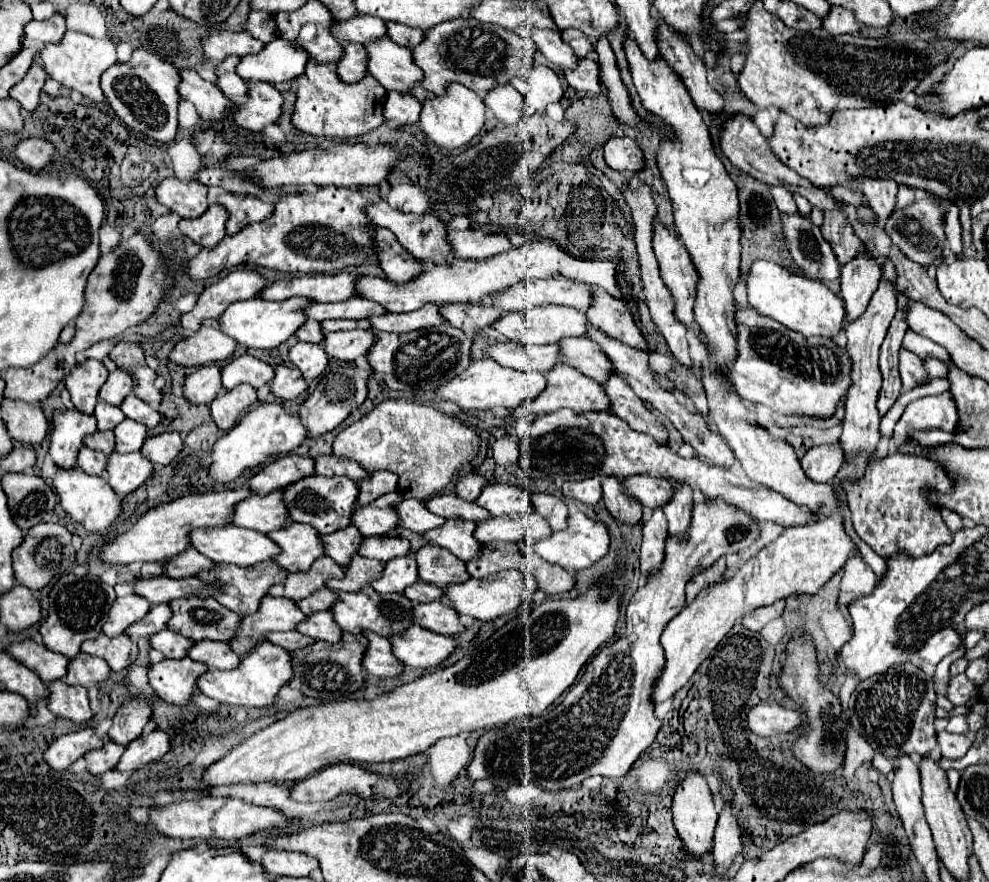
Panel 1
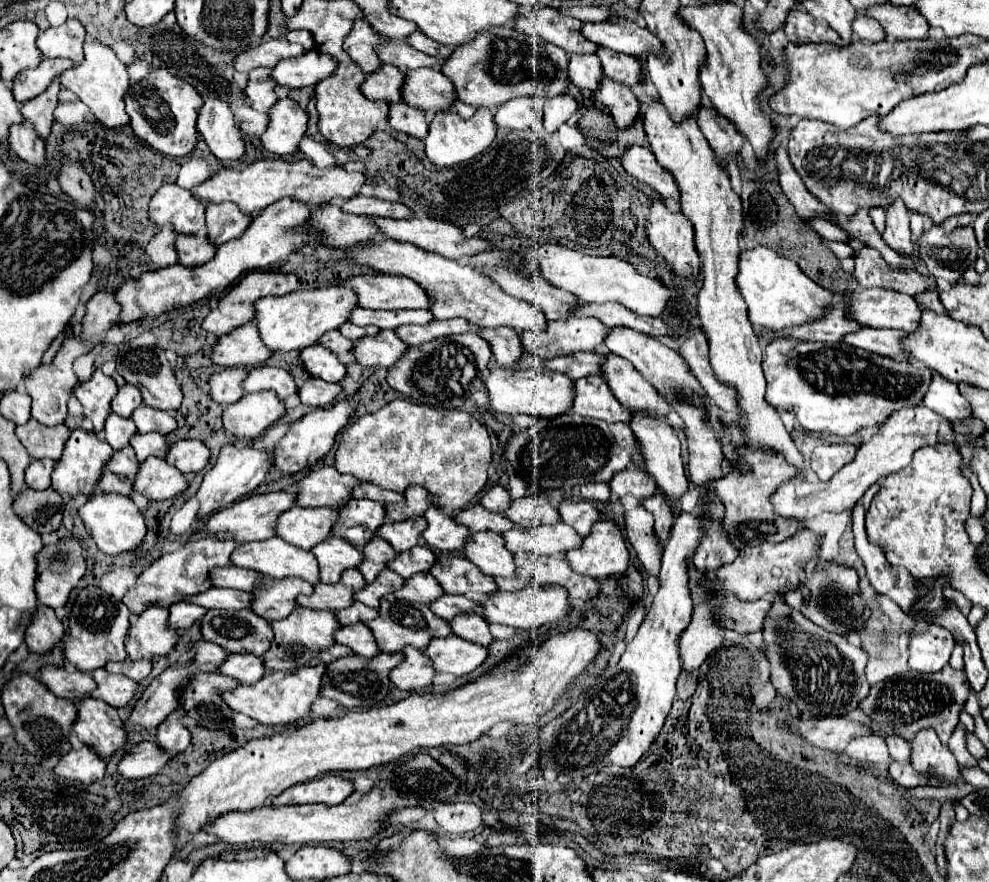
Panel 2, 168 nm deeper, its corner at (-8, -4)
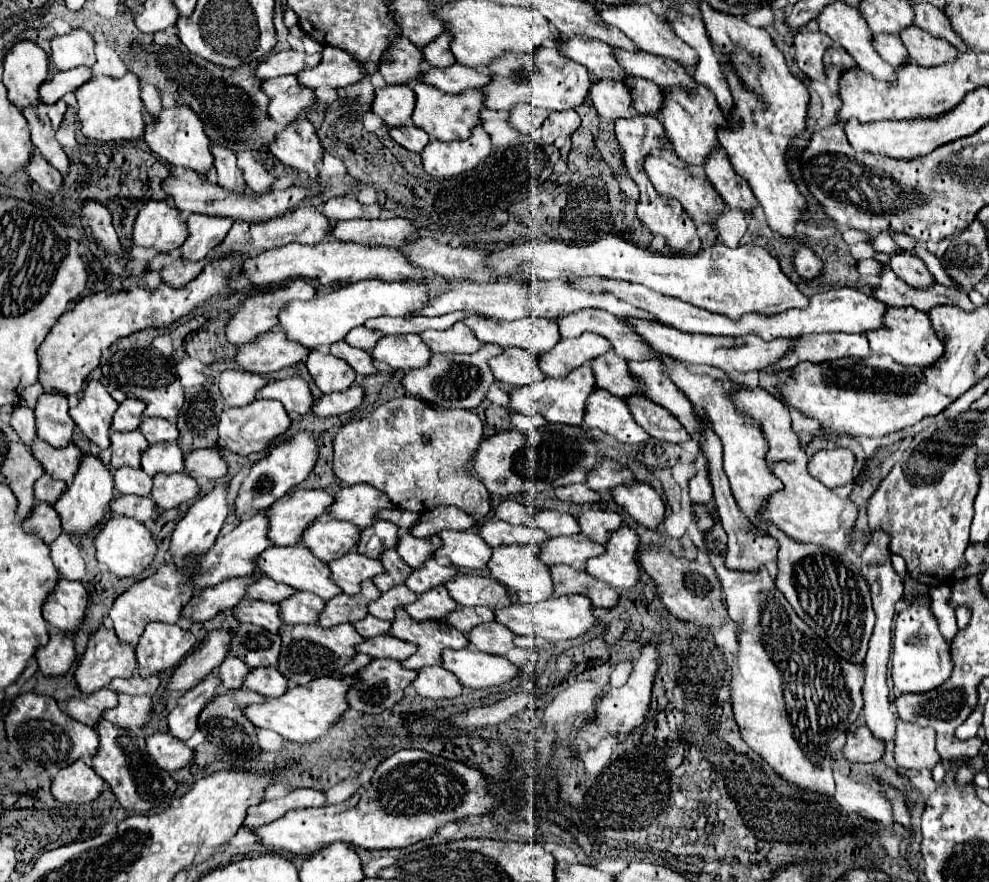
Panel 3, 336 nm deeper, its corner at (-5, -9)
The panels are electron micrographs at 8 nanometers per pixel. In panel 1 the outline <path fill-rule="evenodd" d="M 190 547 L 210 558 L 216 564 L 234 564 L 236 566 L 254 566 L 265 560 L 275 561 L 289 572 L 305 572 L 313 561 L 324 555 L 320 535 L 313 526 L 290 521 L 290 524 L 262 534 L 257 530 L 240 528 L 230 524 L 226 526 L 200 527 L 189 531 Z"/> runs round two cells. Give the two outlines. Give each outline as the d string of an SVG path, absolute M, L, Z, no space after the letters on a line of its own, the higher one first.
M290 521L290 524L266 532L266 535L280 550L273 561L289 572L305 572L313 561L324 555L320 535L313 526Z
M230 524L220 527L208 526L190 530L188 539L190 547L195 548L200 554L205 555L206 558L210 558L210 561L216 562L216 564L223 563L249 567L265 560L271 560L280 552L277 544L274 544L272 539L267 537L266 534Z

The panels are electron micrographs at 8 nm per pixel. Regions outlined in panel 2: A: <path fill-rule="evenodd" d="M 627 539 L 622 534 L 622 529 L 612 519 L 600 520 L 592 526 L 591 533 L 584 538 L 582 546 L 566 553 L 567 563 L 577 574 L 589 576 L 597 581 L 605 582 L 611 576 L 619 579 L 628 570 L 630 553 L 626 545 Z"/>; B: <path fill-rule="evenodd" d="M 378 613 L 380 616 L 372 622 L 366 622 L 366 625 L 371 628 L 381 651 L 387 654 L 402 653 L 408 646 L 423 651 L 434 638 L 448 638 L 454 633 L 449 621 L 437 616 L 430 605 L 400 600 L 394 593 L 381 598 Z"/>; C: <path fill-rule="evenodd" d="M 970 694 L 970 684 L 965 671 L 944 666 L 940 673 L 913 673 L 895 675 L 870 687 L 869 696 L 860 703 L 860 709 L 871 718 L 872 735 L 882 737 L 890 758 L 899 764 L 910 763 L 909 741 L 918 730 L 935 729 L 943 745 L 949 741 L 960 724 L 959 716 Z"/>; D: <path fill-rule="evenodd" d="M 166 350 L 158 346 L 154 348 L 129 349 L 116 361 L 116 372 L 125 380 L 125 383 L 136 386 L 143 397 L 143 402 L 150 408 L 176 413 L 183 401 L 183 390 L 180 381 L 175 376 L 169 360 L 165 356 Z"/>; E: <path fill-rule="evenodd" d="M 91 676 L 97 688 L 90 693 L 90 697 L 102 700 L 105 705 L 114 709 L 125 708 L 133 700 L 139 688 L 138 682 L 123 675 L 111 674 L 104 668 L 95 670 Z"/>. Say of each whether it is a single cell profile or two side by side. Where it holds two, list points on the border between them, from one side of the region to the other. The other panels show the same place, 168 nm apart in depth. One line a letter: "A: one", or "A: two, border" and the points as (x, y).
A: one
B: one
C: two, border (883, 738), (887, 734), (896, 733), (908, 741)
D: one
E: one

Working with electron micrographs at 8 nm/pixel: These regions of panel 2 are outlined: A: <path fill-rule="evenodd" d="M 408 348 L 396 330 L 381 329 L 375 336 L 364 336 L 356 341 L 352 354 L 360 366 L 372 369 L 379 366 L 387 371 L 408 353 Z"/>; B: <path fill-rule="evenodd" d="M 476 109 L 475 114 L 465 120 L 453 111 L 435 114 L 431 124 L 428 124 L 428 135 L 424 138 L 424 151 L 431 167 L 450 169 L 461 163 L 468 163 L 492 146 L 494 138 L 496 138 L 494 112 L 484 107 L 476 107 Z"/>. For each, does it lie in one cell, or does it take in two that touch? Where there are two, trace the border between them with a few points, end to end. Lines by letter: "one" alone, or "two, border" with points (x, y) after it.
A: one
B: one

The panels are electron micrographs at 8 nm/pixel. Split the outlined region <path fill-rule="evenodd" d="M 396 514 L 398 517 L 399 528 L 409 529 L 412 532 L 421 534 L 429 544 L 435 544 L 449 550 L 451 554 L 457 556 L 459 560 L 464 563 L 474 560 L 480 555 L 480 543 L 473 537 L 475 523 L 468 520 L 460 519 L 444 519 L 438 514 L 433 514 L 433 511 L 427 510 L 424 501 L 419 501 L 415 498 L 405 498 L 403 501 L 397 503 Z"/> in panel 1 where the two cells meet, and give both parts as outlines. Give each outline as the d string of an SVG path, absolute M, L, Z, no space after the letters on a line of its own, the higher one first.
M405 498L397 503L396 514L399 528L409 529L417 534L428 532L445 523L445 519L433 511L427 510L424 501L415 498Z
M445 519L442 526L420 534L429 544L449 550L466 563L480 555L480 543L473 537L475 523L468 520Z

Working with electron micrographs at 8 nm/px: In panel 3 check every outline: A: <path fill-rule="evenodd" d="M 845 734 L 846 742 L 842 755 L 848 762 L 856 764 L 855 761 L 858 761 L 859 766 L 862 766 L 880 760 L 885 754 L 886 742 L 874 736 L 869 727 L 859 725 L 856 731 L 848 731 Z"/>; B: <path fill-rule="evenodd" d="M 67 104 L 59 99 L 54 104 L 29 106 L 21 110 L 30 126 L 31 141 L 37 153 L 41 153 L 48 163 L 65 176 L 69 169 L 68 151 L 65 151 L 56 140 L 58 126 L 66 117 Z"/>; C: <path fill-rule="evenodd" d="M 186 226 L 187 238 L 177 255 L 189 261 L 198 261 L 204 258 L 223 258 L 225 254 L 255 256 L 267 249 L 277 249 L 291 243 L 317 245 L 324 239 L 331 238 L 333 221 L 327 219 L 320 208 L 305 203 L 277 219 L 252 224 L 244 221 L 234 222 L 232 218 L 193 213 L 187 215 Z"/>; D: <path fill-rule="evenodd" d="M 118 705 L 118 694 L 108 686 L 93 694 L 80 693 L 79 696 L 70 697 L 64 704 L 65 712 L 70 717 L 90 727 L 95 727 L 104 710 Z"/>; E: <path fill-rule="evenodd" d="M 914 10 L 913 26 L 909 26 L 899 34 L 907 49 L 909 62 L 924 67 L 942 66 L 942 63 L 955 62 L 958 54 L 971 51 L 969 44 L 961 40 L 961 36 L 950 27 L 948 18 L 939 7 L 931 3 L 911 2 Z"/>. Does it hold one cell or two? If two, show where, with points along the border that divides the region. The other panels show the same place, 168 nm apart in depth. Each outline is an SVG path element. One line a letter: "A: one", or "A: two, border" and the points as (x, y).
A: one
B: one
C: two, border (234, 222), (225, 234), (225, 237), (210, 252), (210, 257)
D: one
E: two, border (913, 25), (920, 26), (931, 34), (945, 38), (960, 52)

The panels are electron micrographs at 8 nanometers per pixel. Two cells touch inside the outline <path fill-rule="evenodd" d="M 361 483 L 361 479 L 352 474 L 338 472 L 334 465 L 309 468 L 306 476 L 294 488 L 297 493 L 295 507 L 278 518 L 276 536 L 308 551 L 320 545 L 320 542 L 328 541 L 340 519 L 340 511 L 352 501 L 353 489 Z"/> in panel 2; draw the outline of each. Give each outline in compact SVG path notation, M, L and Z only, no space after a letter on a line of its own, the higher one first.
M334 465L309 468L306 476L294 488L297 493L296 505L341 511L352 501L353 489L361 483L361 479L352 474L338 472Z
M295 505L278 518L276 536L302 550L314 548L332 537L340 511Z

